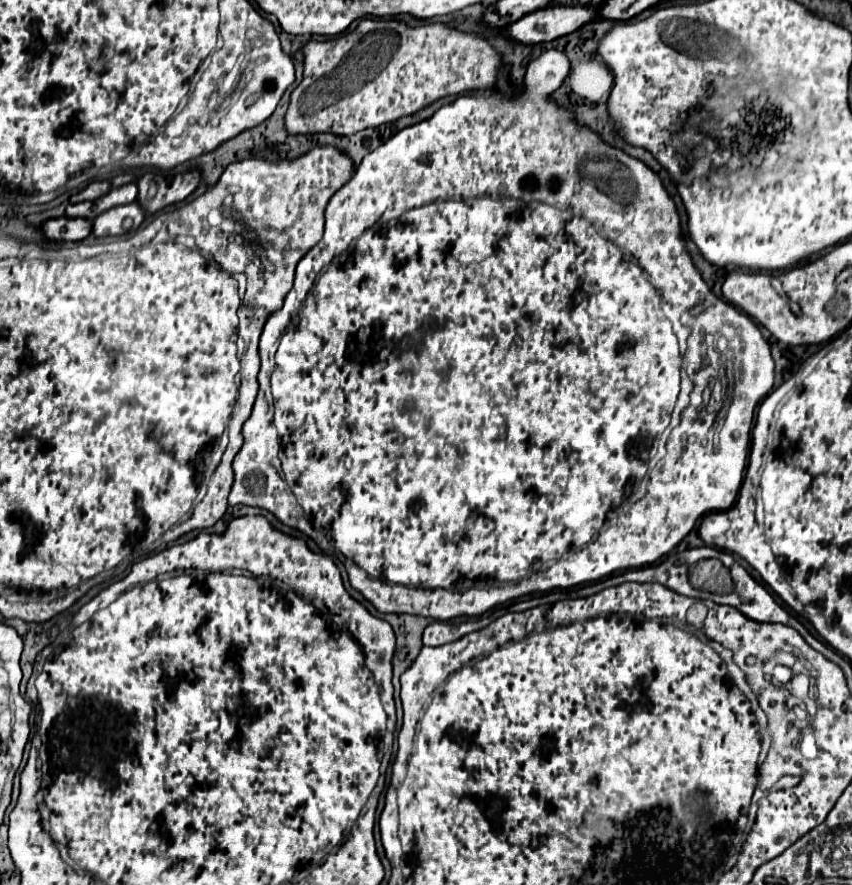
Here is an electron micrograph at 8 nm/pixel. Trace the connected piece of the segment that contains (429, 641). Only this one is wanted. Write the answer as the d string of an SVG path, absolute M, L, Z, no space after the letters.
M435 621L435 623L427 625L427 629L423 633L423 645L437 647L437 645L445 645L445 643L455 641L457 637L459 637L457 635L457 625Z

